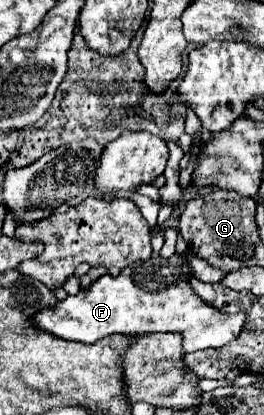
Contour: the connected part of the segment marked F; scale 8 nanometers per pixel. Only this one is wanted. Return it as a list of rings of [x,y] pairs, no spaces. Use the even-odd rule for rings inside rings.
[[[152,255],[146,261],[128,265],[118,277],[104,275],[90,289],[80,289],[76,297],[66,297],[54,309],[40,311],[34,317],[34,323],[56,337],[78,343],[96,343],[112,333],[144,335],[172,331],[182,333],[186,353],[224,347],[228,341],[238,337],[246,315],[228,315],[204,303],[190,287],[190,273],[192,269],[184,255],[172,255],[170,259]]]

